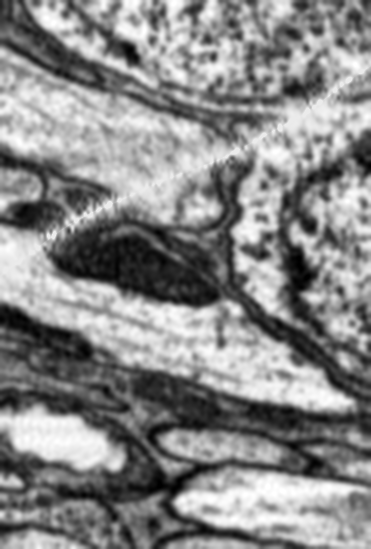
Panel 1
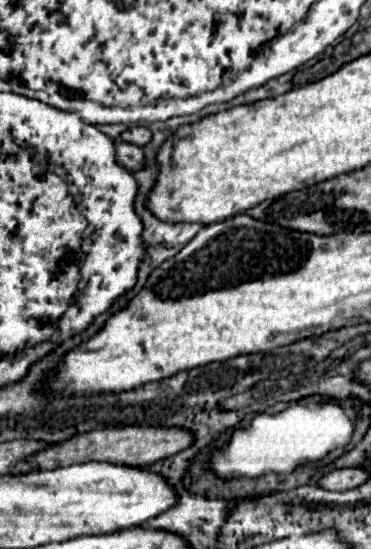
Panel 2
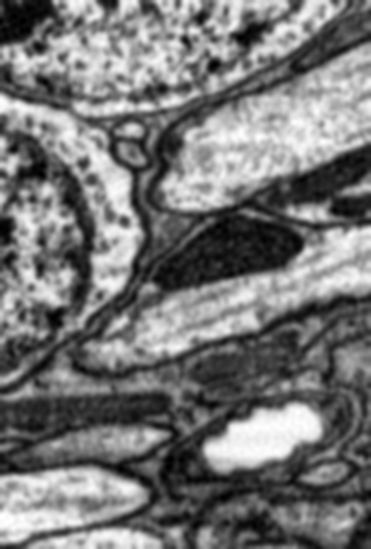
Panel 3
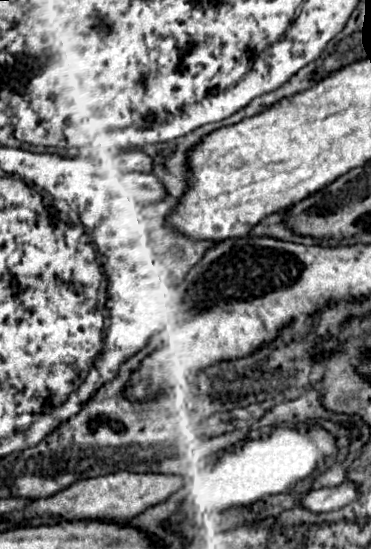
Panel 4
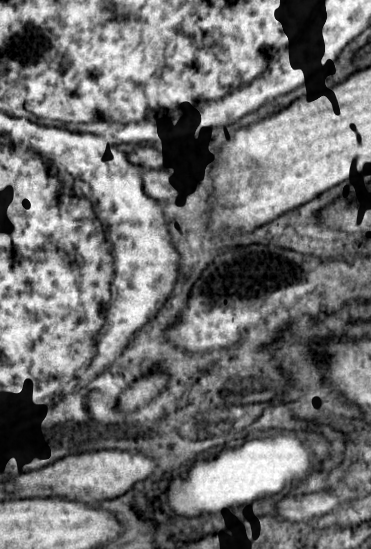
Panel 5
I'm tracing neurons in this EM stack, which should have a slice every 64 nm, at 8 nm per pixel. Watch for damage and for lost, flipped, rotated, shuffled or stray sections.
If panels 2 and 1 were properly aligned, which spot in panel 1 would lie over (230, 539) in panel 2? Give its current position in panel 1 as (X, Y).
(132, 545)

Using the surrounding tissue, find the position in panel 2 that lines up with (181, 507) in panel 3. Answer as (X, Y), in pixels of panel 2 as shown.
(184, 515)

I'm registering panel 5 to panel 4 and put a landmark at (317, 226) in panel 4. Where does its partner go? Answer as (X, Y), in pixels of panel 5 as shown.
(324, 229)

